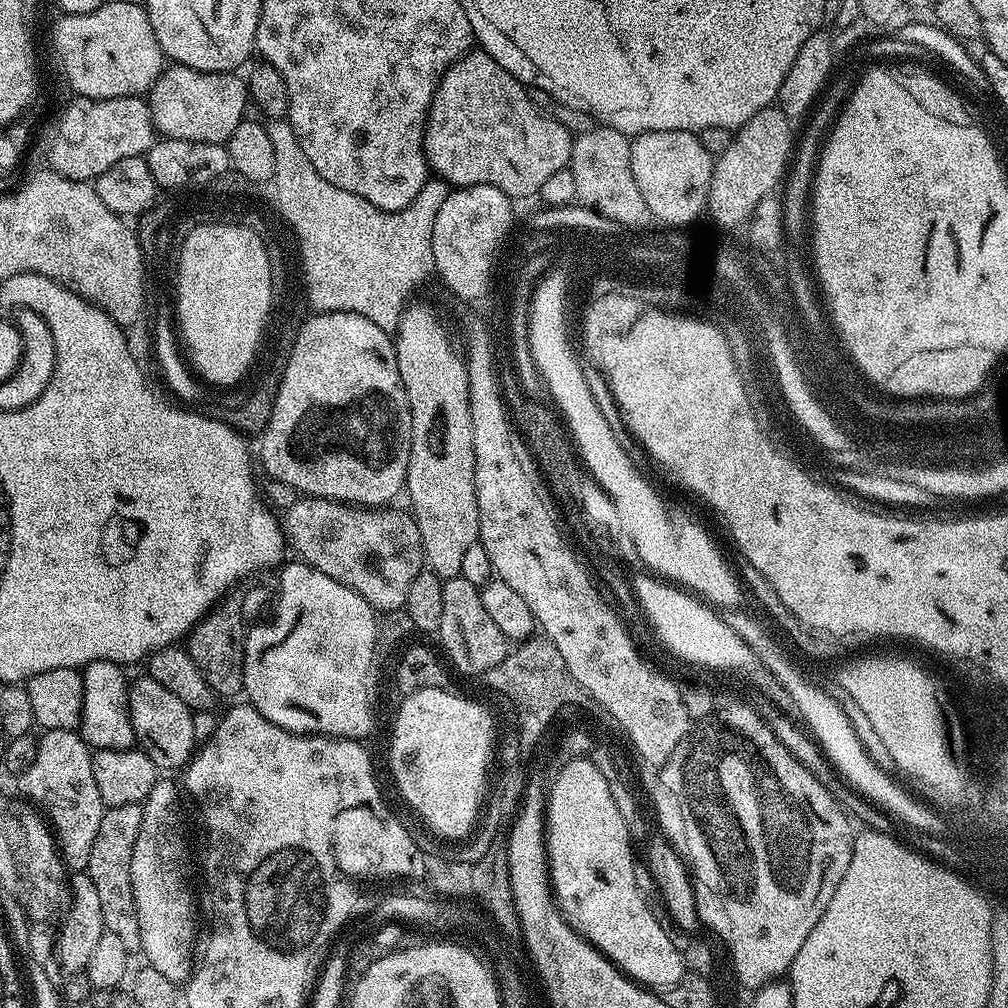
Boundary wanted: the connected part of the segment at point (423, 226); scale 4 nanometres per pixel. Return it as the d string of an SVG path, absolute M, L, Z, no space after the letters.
M272 118L266 127L270 134L270 142L274 142L274 158L276 159L276 175L279 177L280 200L284 212L291 217L293 224L299 228L303 237L304 254L307 256L309 284L312 284L312 302L317 308L346 308L362 314L362 318L370 318L374 326L382 326L386 333L395 333L400 316L404 313L408 295L434 272L434 254L432 253L432 235L434 234L434 218L438 218L438 210L442 202L446 202L450 185L439 178L429 178L424 183L418 198L410 202L410 206L401 212L387 212L362 198L358 194L350 194L350 190L342 190L322 178L318 170L314 170L314 162L306 158L306 150L298 142L294 130L287 119Z

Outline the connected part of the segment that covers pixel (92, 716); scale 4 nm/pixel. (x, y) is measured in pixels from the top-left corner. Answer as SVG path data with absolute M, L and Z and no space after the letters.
M99 660L84 665L84 698L82 700L82 718L78 729L88 747L93 750L126 750L136 744L136 725L130 722L128 690L130 680L124 677L125 669L114 662Z

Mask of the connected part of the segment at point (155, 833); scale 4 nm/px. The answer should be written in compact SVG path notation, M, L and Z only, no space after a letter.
M164 778L157 779L156 785L150 790L150 794L146 797L142 805L144 809L144 813L142 814L142 826L140 827L138 838L134 844L134 858L131 859L130 876L132 878L132 885L134 886L136 909L138 910L142 956L145 956L145 958L148 959L145 961L147 961L151 968L161 971L162 974L166 974L166 978L170 978L177 982L184 982L192 975L192 969L194 967L194 948L192 952L192 943L196 940L196 916L198 920L198 908L194 903L194 896L192 900L192 888L188 885L188 872L184 869L184 836L178 829L176 829L176 819L180 816L180 796L182 797L182 792L178 787L177 781L175 784L174 781L164 780Z

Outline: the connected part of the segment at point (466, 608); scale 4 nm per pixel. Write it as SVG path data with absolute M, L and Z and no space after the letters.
M460 575L444 581L442 586L442 622L438 637L447 645L451 667L472 676L479 677L498 666L510 651L510 641L482 607L480 588L474 582L466 582L466 578Z

